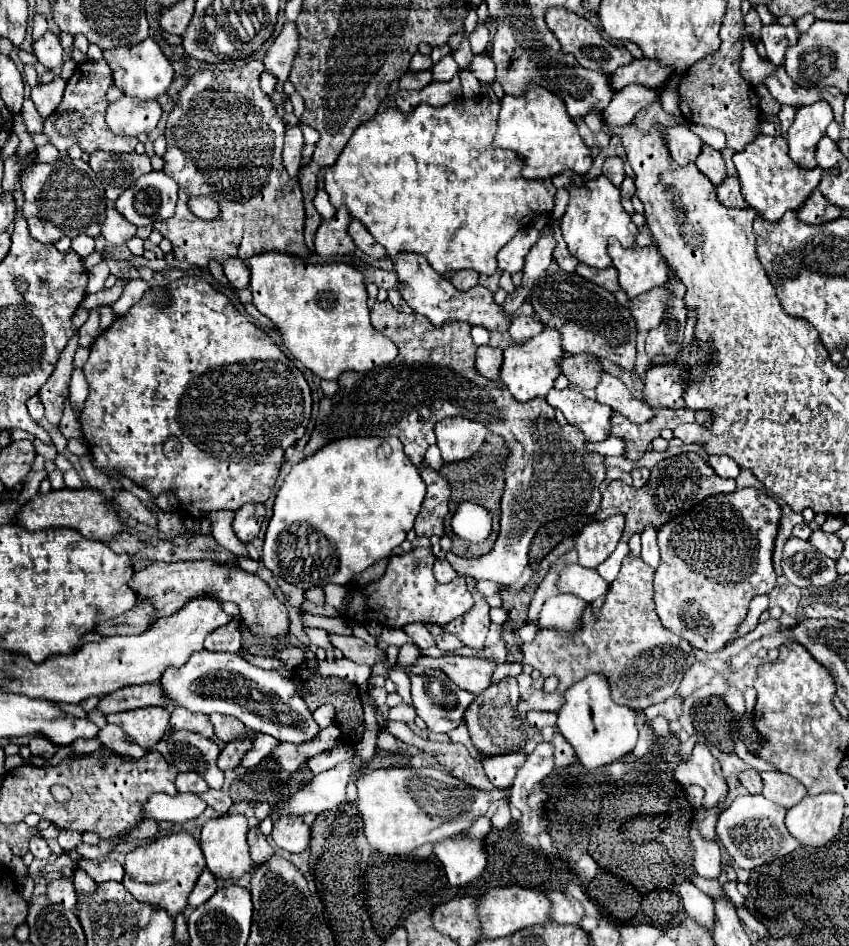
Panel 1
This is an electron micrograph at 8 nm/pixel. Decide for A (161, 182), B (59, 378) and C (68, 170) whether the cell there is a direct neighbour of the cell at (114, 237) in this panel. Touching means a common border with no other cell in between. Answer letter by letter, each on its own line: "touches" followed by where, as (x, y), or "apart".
A: touches (123, 216)
B: apart
C: touches (104, 220)

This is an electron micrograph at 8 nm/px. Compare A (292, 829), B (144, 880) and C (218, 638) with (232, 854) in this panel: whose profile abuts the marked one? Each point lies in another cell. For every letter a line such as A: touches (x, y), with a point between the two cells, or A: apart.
A: apart
B: touches (203, 855)
C: apart

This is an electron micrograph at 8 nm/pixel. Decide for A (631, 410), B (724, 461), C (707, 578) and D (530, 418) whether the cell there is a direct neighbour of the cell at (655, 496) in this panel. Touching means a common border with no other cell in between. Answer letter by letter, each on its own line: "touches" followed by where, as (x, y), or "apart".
A: apart
B: touches (717, 473)
C: touches (695, 505)
D: touches (600, 501)

